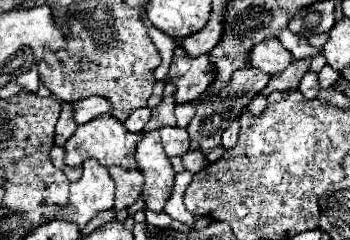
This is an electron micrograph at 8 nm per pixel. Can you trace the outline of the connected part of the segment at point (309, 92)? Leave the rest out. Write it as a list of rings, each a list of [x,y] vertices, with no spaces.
[[[309,71],[309,73],[301,79],[299,91],[301,91],[307,99],[315,99],[317,93],[319,93],[319,75],[313,73],[313,71]]]

